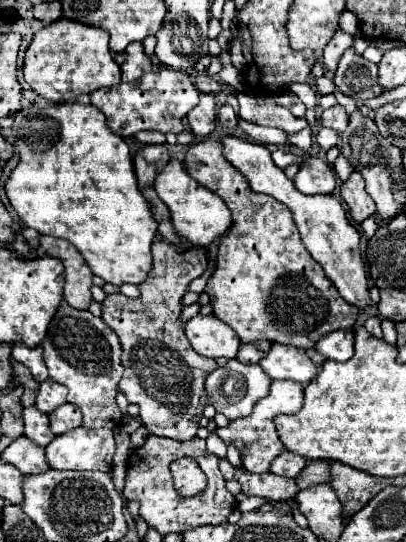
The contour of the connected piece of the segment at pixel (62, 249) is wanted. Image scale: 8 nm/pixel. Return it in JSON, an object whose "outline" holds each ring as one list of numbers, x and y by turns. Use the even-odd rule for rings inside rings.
{"outline":[[40,237,40,247,50,257,58,257,64,265,64,301,76,309,88,309,92,299,92,271,86,265,84,257,72,247,72,243,58,237]]}

